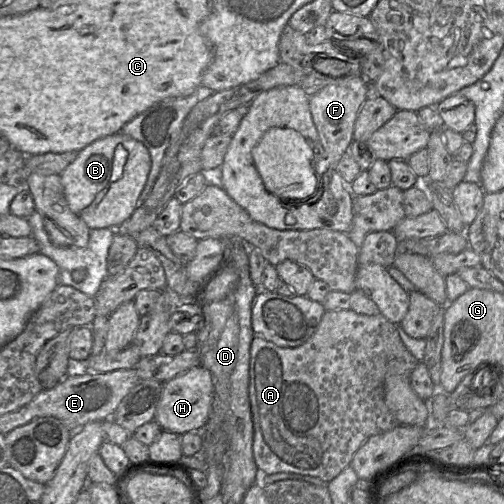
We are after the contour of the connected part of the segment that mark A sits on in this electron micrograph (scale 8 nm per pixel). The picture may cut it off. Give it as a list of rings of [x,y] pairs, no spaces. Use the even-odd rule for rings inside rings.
[[[326,311],[313,336],[294,348],[279,347],[254,336],[250,346],[249,401],[253,419],[253,458],[266,474],[297,473],[332,481],[347,466],[370,437],[399,426],[385,404],[387,364],[396,360],[411,374],[419,361],[403,344],[396,326],[383,315],[362,315],[355,311]]]

